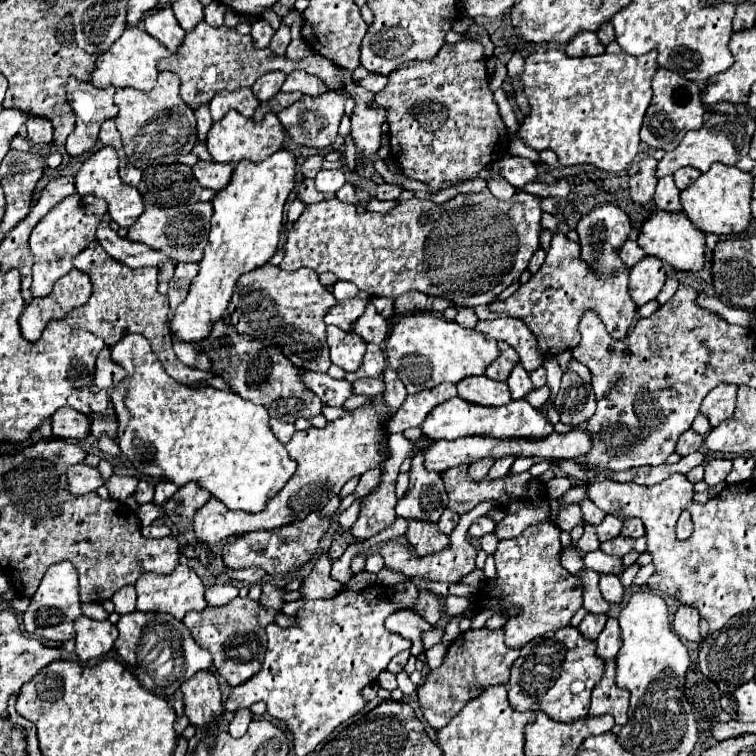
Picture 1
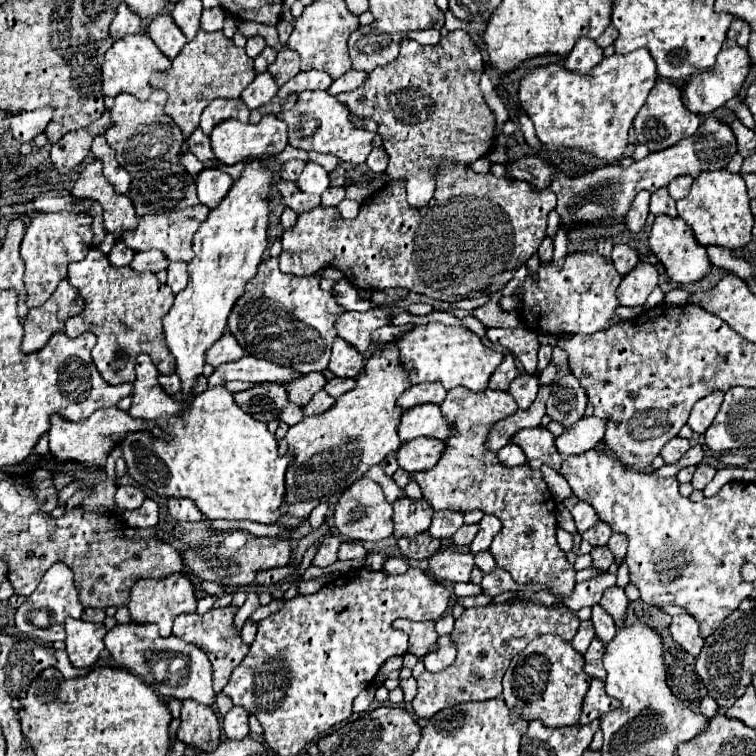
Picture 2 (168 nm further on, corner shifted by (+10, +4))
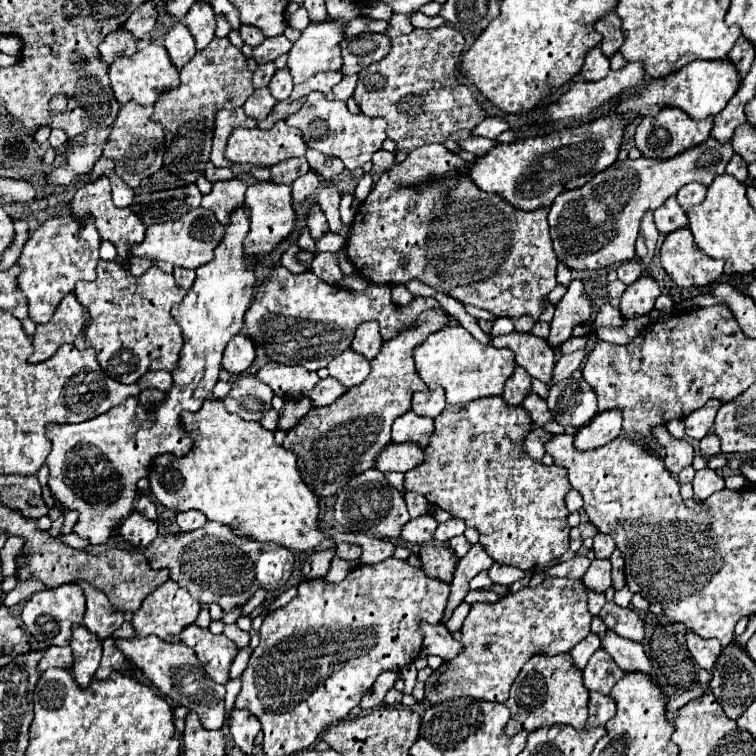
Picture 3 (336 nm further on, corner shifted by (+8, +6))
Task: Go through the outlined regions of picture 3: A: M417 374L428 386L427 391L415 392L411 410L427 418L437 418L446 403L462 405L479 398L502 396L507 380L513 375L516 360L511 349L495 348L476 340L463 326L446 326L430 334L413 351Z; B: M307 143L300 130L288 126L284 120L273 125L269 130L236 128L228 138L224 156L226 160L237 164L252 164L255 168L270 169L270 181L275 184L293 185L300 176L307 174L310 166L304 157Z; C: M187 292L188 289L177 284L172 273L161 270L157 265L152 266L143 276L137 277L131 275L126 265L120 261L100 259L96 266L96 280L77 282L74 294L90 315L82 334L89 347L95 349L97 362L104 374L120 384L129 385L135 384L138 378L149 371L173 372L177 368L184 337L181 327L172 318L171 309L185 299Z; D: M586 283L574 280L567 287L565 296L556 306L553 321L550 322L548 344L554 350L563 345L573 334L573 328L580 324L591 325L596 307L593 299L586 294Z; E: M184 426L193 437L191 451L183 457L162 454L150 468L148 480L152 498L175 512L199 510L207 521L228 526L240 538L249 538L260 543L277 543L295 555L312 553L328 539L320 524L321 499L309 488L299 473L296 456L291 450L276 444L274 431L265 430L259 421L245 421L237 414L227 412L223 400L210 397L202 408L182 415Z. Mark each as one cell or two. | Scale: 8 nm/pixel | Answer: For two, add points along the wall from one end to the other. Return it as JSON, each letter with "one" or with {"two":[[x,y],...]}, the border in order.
{"A":{"two":[[428,389],[440,387],[443,390],[446,402]]},"B":{"two":[[303,157],[288,157],[275,163],[270,168]]},"C":"one","D":"one","E":"one"}

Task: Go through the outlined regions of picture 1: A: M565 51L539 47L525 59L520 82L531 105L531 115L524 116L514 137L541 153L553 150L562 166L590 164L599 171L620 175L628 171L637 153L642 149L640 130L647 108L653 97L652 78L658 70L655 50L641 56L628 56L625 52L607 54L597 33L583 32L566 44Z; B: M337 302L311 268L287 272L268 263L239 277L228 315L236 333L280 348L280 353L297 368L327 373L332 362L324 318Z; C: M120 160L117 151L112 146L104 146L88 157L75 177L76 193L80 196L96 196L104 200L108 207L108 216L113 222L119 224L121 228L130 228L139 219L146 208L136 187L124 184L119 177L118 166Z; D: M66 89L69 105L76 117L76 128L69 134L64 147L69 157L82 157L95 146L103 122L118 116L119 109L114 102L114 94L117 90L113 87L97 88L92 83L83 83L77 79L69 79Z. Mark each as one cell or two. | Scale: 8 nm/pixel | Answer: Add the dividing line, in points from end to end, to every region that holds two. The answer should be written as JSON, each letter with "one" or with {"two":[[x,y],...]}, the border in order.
{"A":{"two":[[564,52],[573,57],[606,53]]},"B":"one","C":"one","D":"one"}

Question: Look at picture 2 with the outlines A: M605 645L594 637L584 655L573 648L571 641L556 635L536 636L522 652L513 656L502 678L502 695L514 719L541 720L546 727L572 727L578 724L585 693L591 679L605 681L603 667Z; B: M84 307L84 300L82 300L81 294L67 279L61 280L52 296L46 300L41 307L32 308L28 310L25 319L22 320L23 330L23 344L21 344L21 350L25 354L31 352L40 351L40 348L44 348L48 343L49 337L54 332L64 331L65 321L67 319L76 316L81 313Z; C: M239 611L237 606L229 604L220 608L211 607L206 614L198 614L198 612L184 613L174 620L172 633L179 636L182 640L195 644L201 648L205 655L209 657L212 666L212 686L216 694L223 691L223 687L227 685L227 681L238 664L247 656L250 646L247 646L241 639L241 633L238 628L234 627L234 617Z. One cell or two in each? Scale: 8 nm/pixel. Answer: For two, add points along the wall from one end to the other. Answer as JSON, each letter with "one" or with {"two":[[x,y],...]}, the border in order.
{"A":{"two":[[584,655],[583,669],[592,678]]},"B":"one","C":"one"}

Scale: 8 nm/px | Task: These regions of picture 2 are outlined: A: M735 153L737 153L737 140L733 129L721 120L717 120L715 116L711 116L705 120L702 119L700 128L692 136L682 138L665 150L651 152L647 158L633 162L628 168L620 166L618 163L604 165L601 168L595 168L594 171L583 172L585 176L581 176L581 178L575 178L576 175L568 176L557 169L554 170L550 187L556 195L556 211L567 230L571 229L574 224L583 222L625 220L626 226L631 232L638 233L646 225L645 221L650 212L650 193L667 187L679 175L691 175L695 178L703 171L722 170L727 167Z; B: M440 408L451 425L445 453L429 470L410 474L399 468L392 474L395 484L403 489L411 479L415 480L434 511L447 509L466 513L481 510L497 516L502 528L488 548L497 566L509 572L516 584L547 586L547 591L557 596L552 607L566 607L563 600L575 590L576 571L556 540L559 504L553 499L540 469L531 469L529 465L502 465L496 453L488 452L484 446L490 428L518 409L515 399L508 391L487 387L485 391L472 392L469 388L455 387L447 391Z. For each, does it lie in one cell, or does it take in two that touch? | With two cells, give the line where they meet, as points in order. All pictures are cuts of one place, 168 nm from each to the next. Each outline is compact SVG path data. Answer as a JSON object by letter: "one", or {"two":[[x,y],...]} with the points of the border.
{"A":{"two":[[649,193],[641,189],[634,196],[625,214],[625,219]]},"B":"one"}

